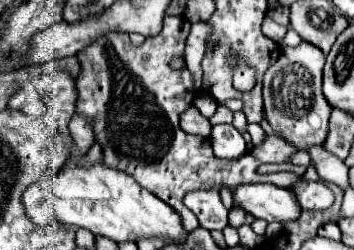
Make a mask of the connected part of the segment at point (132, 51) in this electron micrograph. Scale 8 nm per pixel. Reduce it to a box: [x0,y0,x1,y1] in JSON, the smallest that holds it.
[75,16,333,232]

